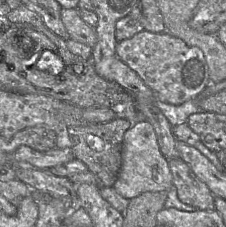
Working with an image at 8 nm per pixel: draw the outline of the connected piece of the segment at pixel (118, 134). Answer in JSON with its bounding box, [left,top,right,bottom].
[69,118,131,187]

